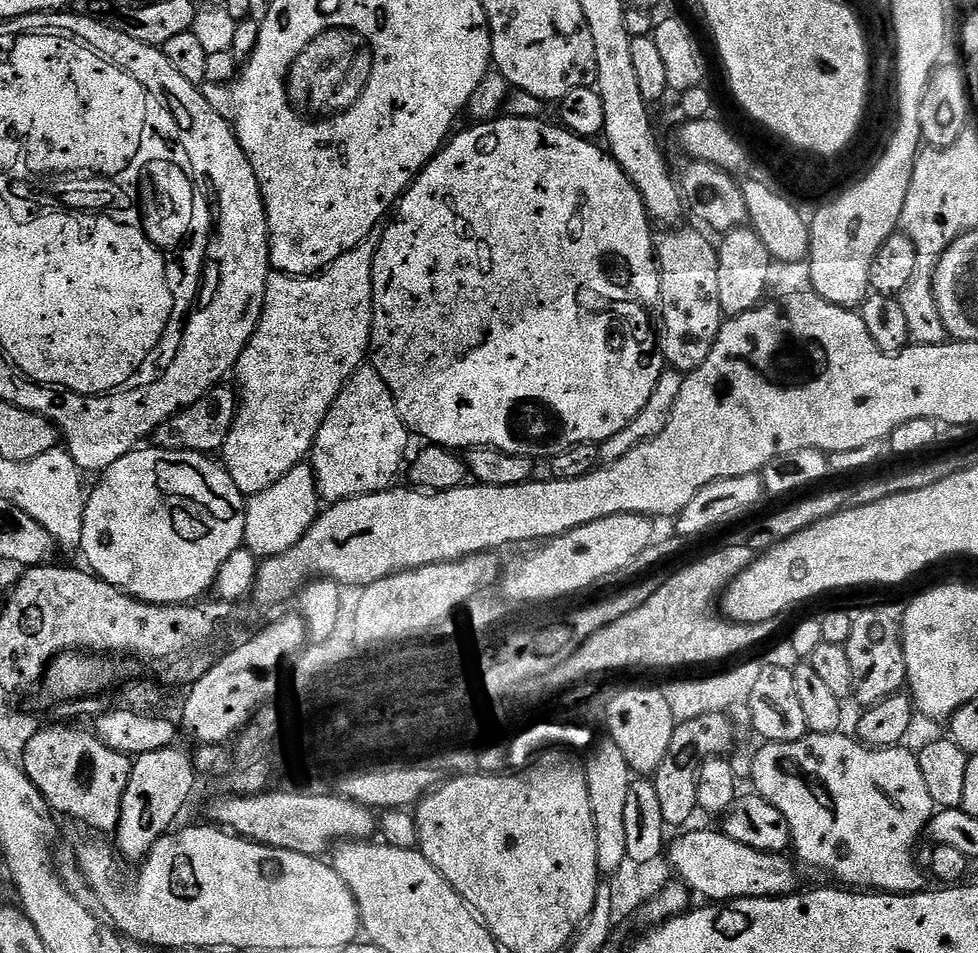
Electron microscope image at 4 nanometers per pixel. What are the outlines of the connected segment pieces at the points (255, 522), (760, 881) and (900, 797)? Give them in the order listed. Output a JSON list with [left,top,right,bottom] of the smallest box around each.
[[243,463,321,556],[666,831,801,902],[752,731,934,894]]

